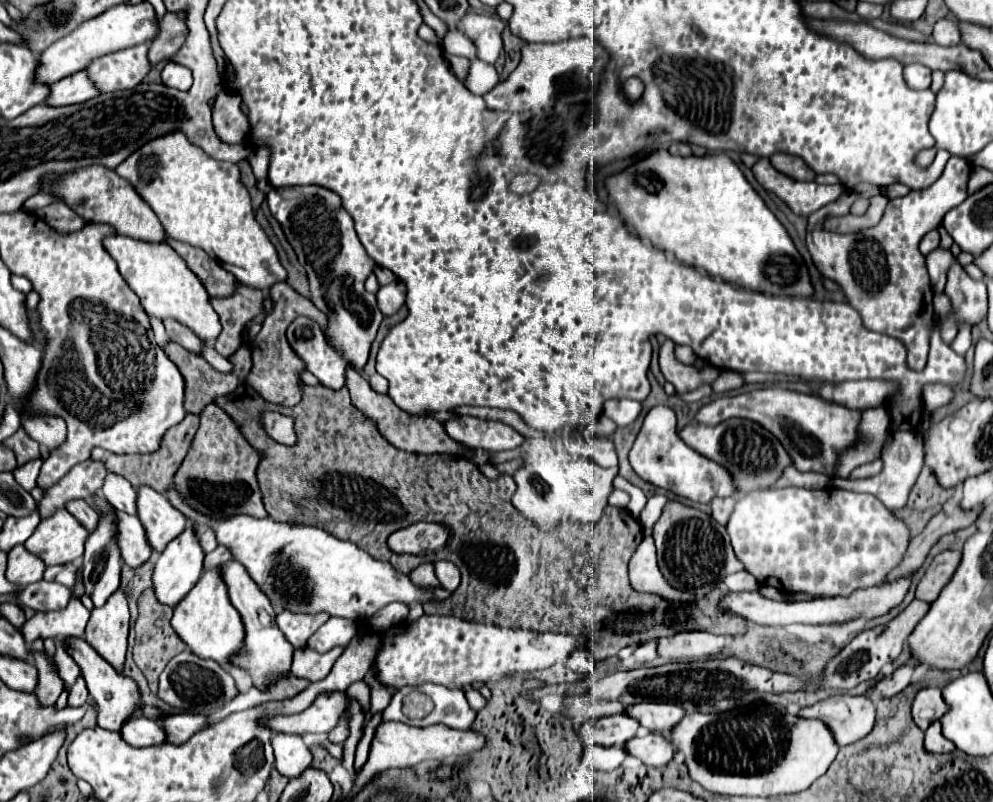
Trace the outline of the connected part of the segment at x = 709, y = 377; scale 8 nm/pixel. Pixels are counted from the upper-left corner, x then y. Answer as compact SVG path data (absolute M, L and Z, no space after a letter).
M666 340L660 348L660 370L664 374L664 378L668 382L672 382L677 394L684 394L695 390L702 384L712 384L720 370L710 366L710 364L704 364L702 368L694 366L694 364L682 364L674 358L674 342L672 340Z

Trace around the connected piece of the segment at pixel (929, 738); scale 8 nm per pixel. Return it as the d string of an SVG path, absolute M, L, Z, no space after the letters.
M934 722L934 724L926 730L924 746L926 746L928 752L934 752L934 754L946 754L946 752L956 750L956 746L954 746L950 740L946 740L946 738L942 736L940 722Z

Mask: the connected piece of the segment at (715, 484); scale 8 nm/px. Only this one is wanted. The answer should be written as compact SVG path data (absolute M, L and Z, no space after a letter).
M656 406L646 414L644 426L630 450L630 466L642 480L664 490L668 488L676 496L684 496L692 502L708 504L714 496L726 498L736 494L734 478L724 466L698 454L680 440L676 434L676 414L668 406Z

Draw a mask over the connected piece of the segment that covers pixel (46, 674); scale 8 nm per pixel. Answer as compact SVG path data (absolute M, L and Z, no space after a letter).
M36 652L34 660L36 660L36 668L38 668L38 686L34 690L36 698L40 700L42 706L54 706L58 696L64 690L64 682L58 674L52 674L52 670L48 670L48 654L46 652Z

